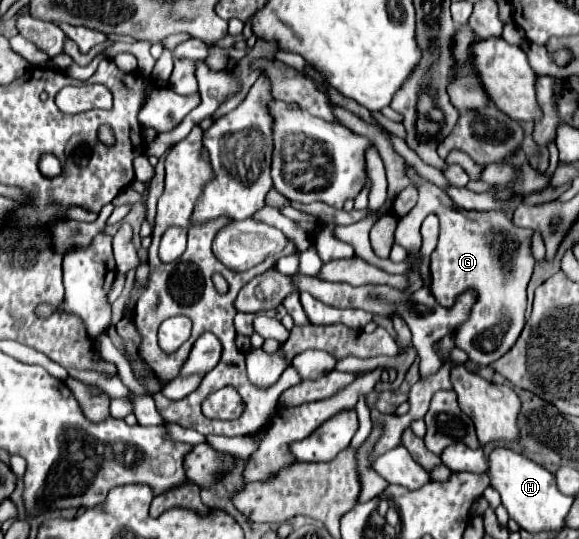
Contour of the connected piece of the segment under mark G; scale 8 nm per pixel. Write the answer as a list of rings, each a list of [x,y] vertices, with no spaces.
[[[409,163],[405,171],[411,183],[417,185],[419,201],[405,217],[399,219],[395,243],[403,245],[407,251],[417,251],[421,239],[421,221],[429,213],[435,213],[439,217],[439,241],[435,251],[431,253],[431,291],[435,299],[445,307],[453,305],[455,297],[469,287],[479,293],[469,323],[463,323],[463,327],[455,331],[455,337],[457,347],[461,347],[473,363],[477,363],[479,367],[489,367],[515,345],[525,325],[525,289],[535,265],[529,249],[531,231],[515,227],[505,215],[479,215],[477,211],[455,207],[445,191],[441,191],[429,179],[423,179]]]

